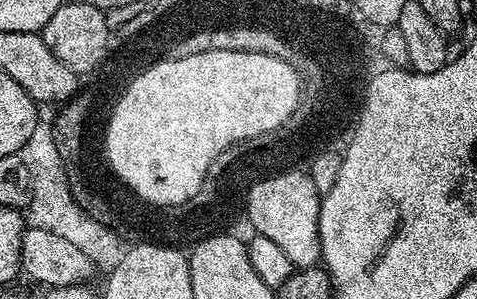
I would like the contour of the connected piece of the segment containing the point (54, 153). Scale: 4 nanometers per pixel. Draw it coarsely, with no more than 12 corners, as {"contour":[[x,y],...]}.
{"contour":[[40,112],[18,153],[30,173],[28,227],[84,248],[100,272],[132,244],[82,211]]}

